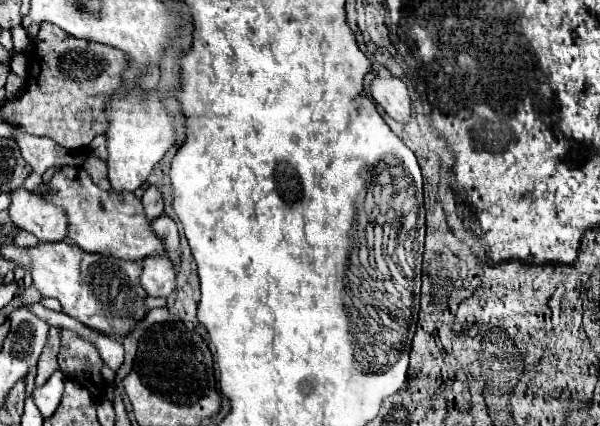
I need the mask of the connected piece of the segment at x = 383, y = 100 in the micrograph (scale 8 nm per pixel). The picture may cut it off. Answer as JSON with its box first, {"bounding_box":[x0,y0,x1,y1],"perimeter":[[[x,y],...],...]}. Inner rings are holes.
{"bounding_box":[370,76,412,122],"perimeter":[[[376,76],[370,84],[370,94],[376,104],[384,108],[388,116],[398,122],[406,122],[412,114],[410,110],[410,96],[404,82],[396,76]]]}

